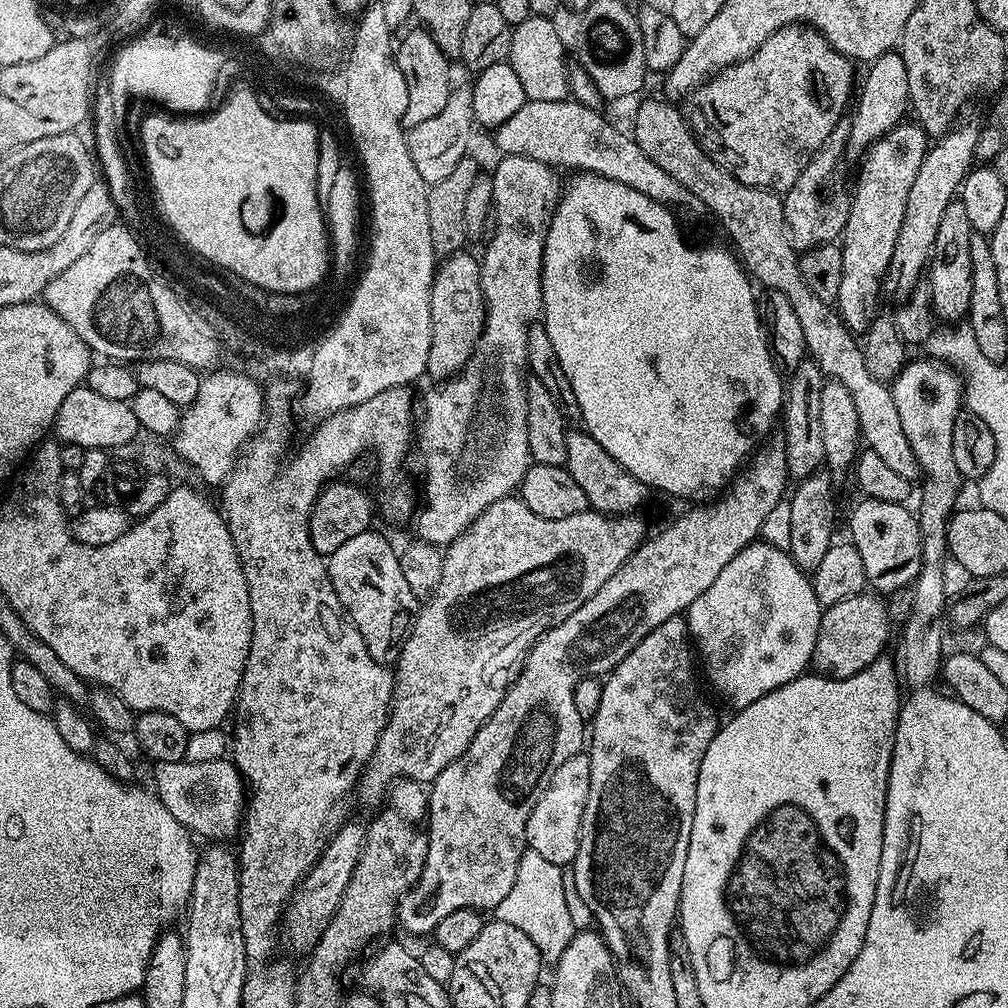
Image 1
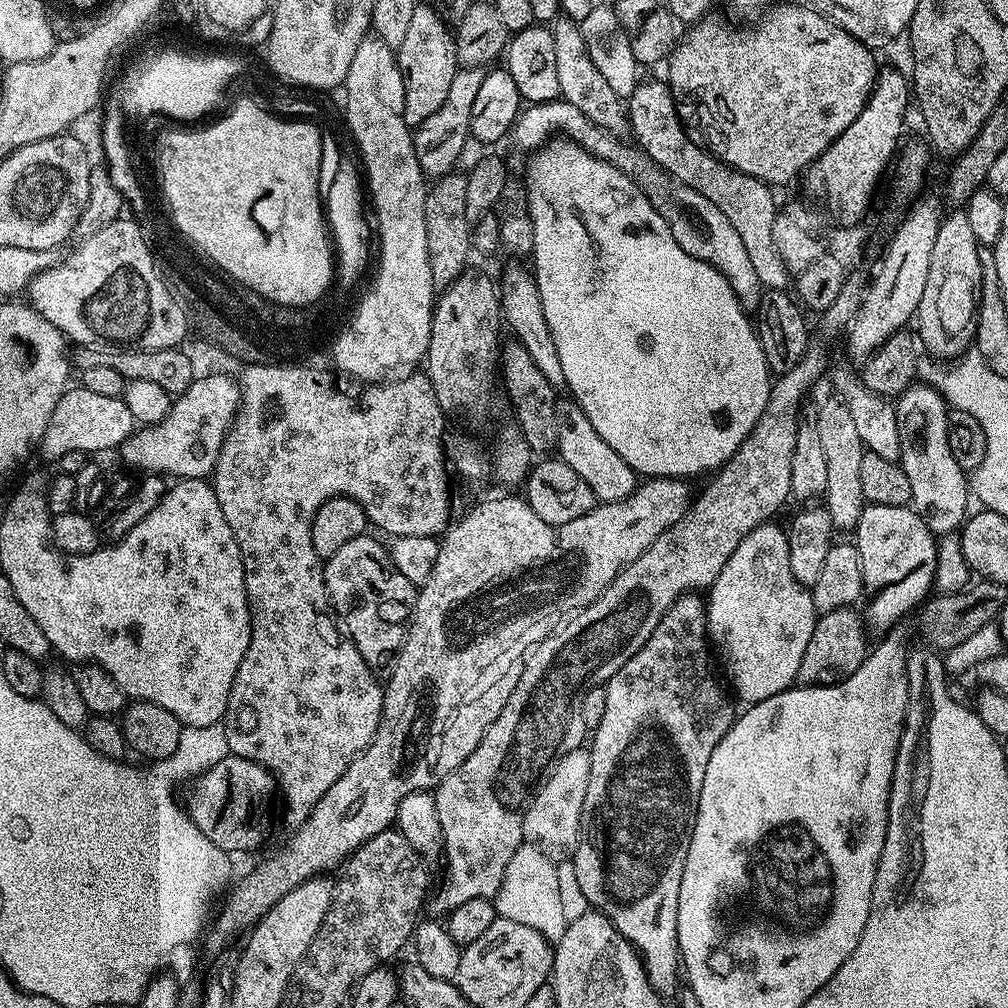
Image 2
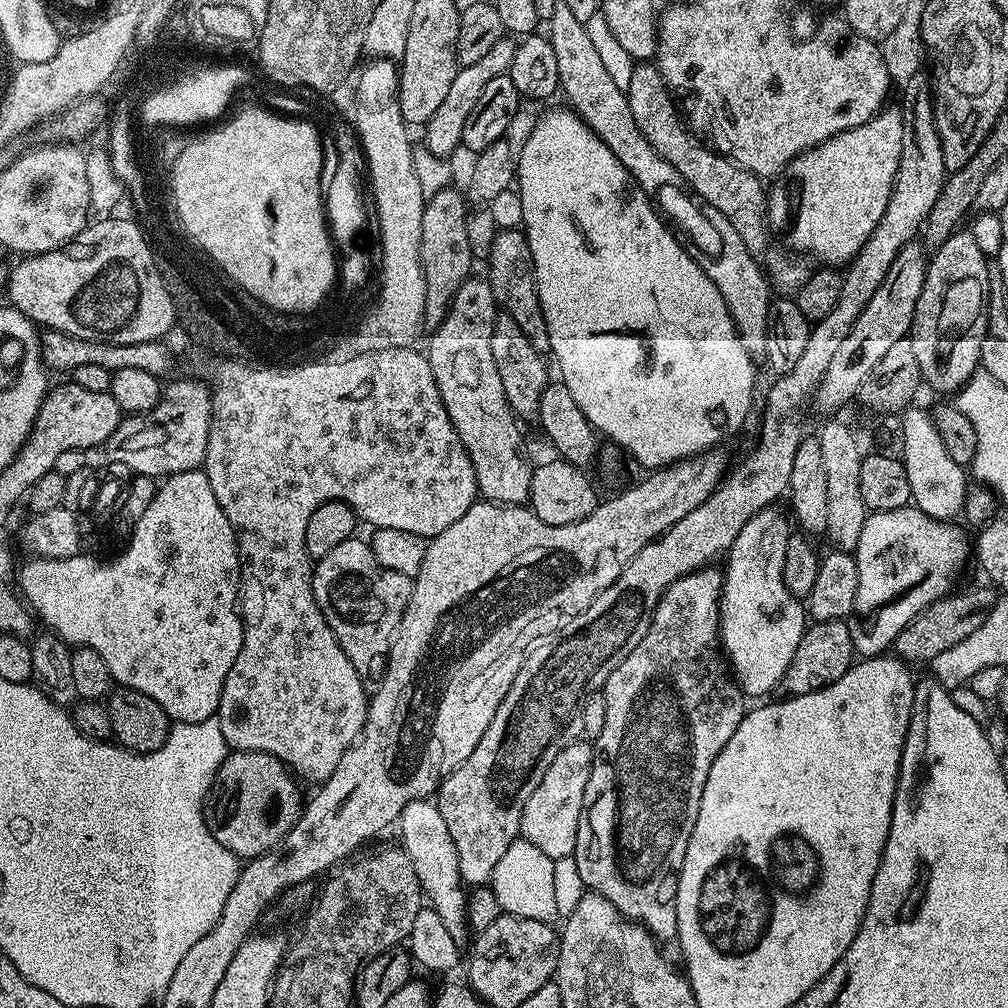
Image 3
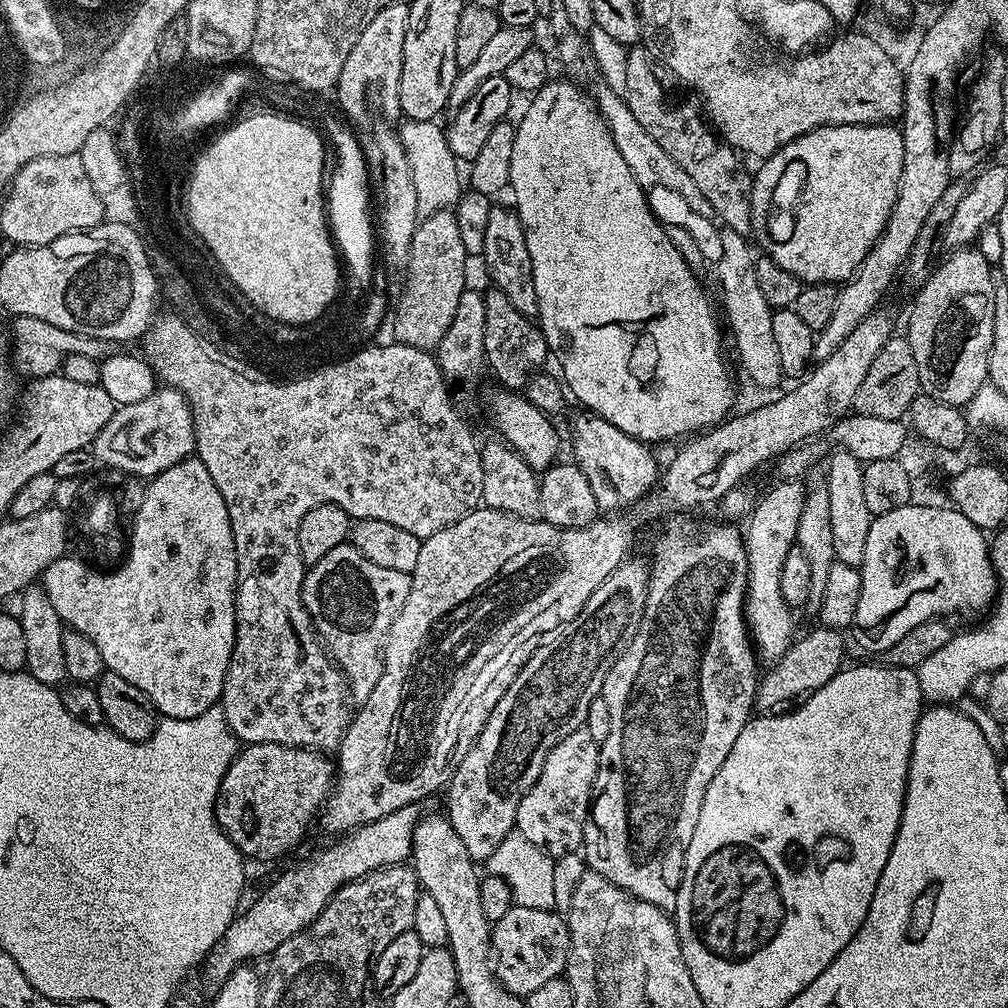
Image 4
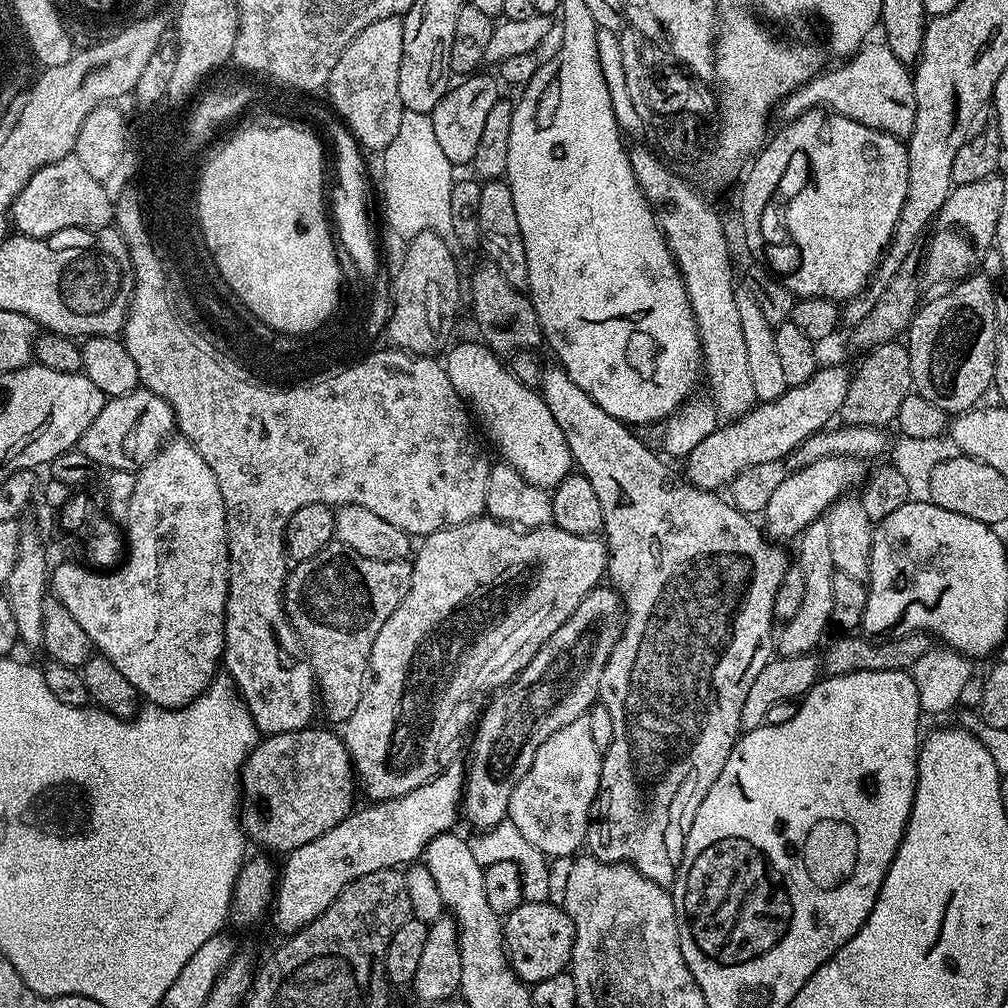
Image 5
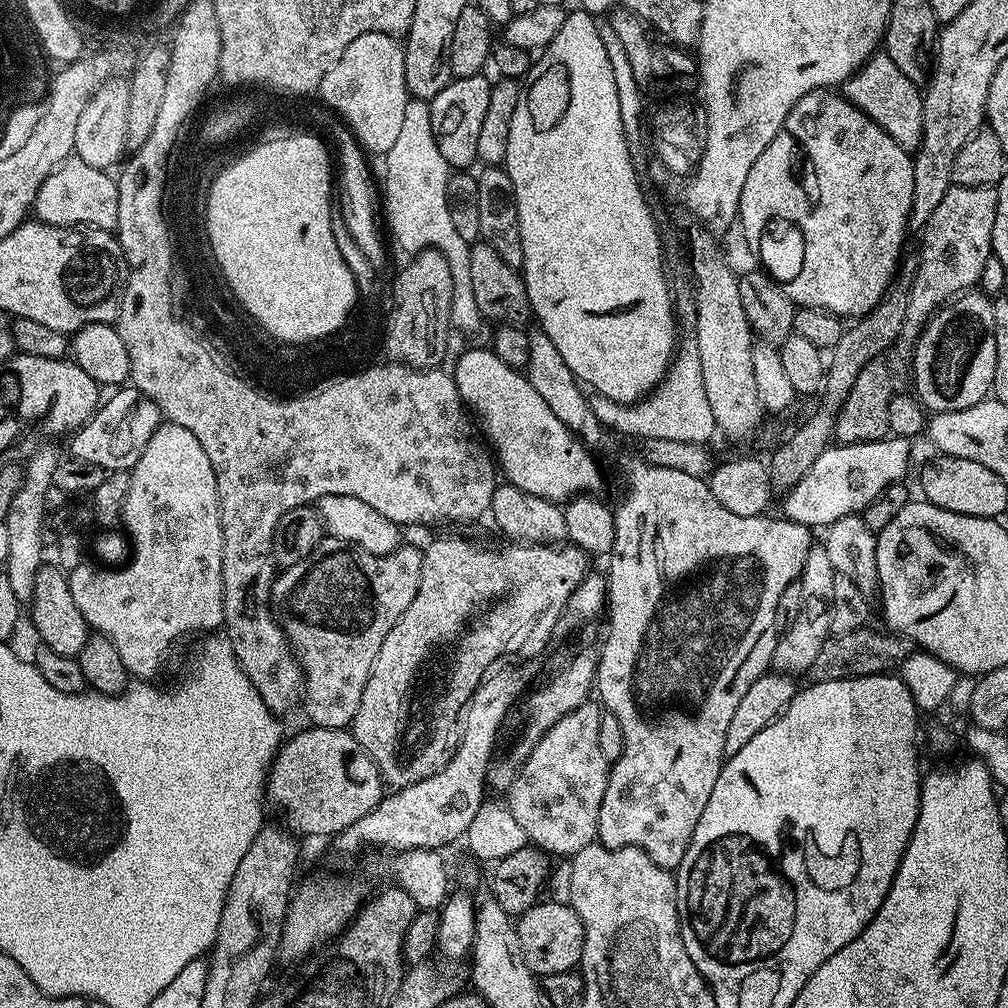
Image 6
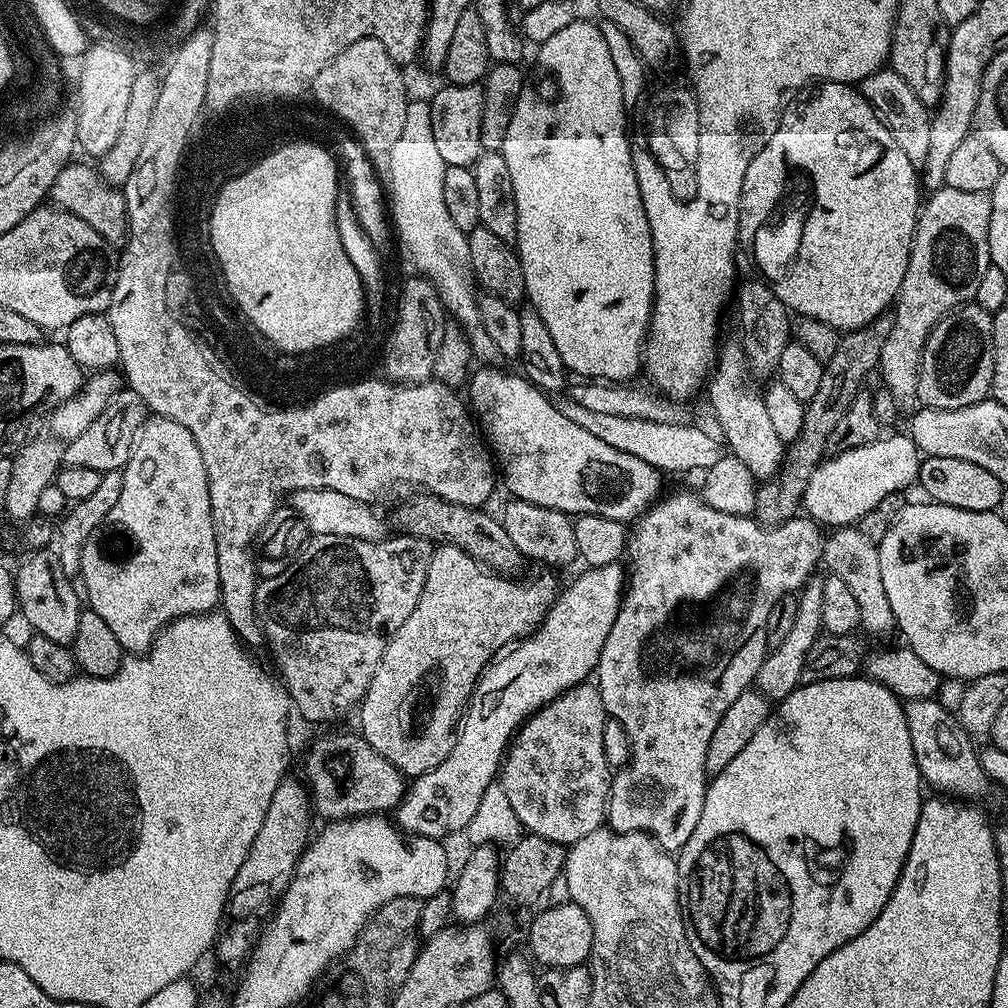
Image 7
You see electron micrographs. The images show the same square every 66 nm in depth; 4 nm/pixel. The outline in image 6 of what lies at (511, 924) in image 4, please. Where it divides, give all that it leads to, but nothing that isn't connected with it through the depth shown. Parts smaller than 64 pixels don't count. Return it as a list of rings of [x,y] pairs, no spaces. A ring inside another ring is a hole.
[[[538,902],[523,916],[515,921],[516,933],[522,946],[522,958],[526,966],[536,977],[571,972],[580,963],[582,946],[584,945],[584,927],[582,918],[567,902]]]

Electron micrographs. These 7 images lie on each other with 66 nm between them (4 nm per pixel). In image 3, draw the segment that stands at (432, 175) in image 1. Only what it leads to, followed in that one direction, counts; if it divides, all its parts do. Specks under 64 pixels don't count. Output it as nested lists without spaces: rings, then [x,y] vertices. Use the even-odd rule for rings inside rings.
[[[512,38],[494,42],[492,49],[479,62],[465,64],[457,71],[454,82],[450,82],[450,90],[447,92],[445,100],[442,101],[442,106],[438,106],[438,110],[434,110],[434,118],[430,118],[422,128],[422,132],[424,132],[422,144],[430,154],[448,158],[456,147],[458,149],[461,147],[462,130],[466,126],[466,118],[470,118],[470,110],[474,110],[486,82],[490,82],[490,78],[498,78],[507,73],[509,66],[514,62],[516,46],[517,41]]]

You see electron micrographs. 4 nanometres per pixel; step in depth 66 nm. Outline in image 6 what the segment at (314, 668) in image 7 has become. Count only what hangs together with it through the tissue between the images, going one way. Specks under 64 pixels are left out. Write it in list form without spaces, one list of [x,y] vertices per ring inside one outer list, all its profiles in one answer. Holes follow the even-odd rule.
[[[325,538],[302,562],[287,565],[273,580],[270,607],[300,664],[302,708],[304,704],[304,712],[315,727],[348,728],[354,714],[358,714],[358,702],[362,702],[362,690],[372,673],[374,658],[378,658],[386,634],[390,634],[406,606],[414,602],[414,594],[418,594],[423,557],[419,547],[401,546],[385,556],[375,556],[361,548],[345,546],[339,540]]]

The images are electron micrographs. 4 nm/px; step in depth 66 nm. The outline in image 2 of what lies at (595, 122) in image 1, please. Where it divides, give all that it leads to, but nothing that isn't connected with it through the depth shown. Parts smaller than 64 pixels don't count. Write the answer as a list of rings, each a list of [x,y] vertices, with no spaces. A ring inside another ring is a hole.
[[[562,98],[545,104],[528,104],[516,117],[510,136],[511,139],[516,139],[516,144],[520,148],[539,150],[557,133],[563,134],[590,154],[594,154],[598,158],[610,162],[618,170],[622,170],[622,174],[631,178],[642,190],[642,194],[646,194],[646,198],[650,198],[654,210],[658,210],[658,214],[662,214],[662,218],[668,220],[674,234],[674,242],[678,242],[678,246],[682,246],[682,250],[686,250],[686,254],[704,260],[719,270],[726,278],[726,282],[730,282],[734,294],[745,309],[760,308],[762,285],[758,282],[758,274],[746,254],[746,246],[742,246],[742,238],[738,238],[734,226],[730,226],[730,222],[726,222],[726,214],[722,214],[722,210],[718,210],[718,206],[714,206],[714,202],[710,202],[710,198],[702,198],[702,194],[698,194],[698,190],[687,188],[679,180],[672,179],[668,173],[657,168],[654,161],[638,146],[633,146],[631,143],[629,143],[630,145],[623,144],[617,133],[606,130],[602,126],[594,126],[594,122],[590,122],[590,118],[586,118],[586,114],[582,114],[582,110],[578,110],[578,106],[570,106],[570,102],[566,102]],[[688,212],[693,212],[704,223],[704,232],[698,225],[691,224],[692,216]]]

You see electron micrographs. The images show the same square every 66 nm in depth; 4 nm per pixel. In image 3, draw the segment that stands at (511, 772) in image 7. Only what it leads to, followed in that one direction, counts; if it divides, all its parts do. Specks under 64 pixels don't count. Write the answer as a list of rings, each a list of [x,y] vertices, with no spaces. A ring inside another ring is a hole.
[[[584,738],[566,746],[566,750],[562,750],[562,754],[550,762],[550,770],[546,770],[542,782],[538,782],[538,790],[530,794],[522,810],[520,836],[538,846],[538,850],[542,850],[542,854],[551,860],[566,858],[575,853],[578,826],[584,813],[586,782],[590,782],[592,773],[592,749],[593,745]]]

